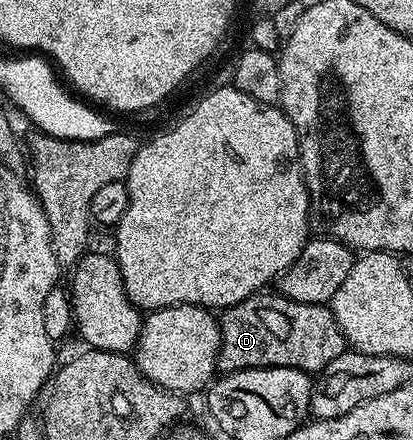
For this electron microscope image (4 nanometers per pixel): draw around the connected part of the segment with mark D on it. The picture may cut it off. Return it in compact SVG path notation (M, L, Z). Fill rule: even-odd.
M273 291L254 293L253 296L235 303L220 314L221 350L217 360L218 370L234 373L237 369L266 369L267 367L291 367L316 375L347 351L347 342L329 305L295 303Z

